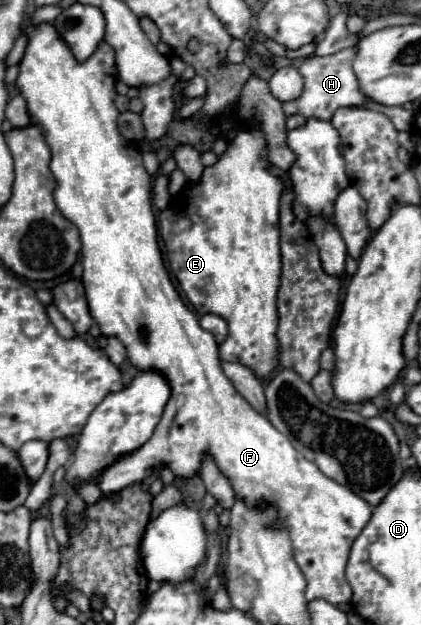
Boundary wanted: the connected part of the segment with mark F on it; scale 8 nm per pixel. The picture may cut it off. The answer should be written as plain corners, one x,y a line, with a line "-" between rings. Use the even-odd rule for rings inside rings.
26,23
22,33
28,37
28,45
22,61
18,63
20,71
16,85
20,89
20,95
28,103
30,123
46,133
44,139
52,151
50,169
58,181
58,187
54,191
56,205
62,215
80,231
80,261
84,267
82,283
90,315
104,335
118,337
122,341
128,351
130,363
138,371
162,371
162,375
170,379
172,389
162,421
156,425
154,435
136,453
126,455
118,459
112,467
108,467
98,477
96,485
104,493
118,493
122,491
122,487
130,487
130,483
140,483
150,475
152,469
170,465
170,447
172,473
176,477
198,475
202,459
210,455
214,463
218,463
222,475
230,479
230,485
234,487
238,499
242,499
248,507
276,507
274,527
284,527
292,539
294,559
308,583
306,599
326,599
332,605
348,603
352,599
352,589
344,577
344,569
354,539
370,521
372,507
364,499
354,495
348,487
342,487
334,479
322,475
316,463
310,463
304,455
300,455
292,447
290,439
286,439
286,435
282,435
264,415
254,411
250,403
246,403
246,399
238,395
238,391
234,391
234,385
230,383
230,379
226,379
222,371
222,359
214,335
200,327
198,317
184,305
178,291
174,289
158,245
156,217
152,211
152,179
142,165
142,155
138,147
134,149
134,145
126,141
118,131
120,113
114,105
118,71
114,67
114,49
102,41
84,63
78,63
70,47
64,43
58,31
54,31
52,23
-
174,415
178,417
176,435
172,435
170,443
170,425
174,421

